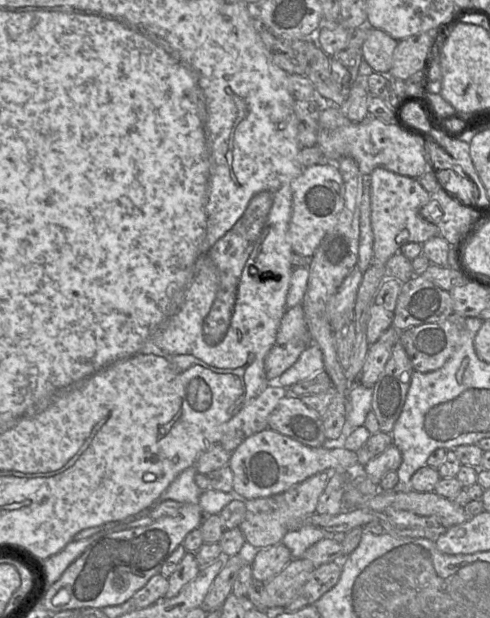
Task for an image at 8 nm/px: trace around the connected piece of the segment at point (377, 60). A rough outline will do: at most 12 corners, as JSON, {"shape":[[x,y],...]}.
{"shape":[[370,29],[360,53],[374,72],[387,75],[398,41]]}

